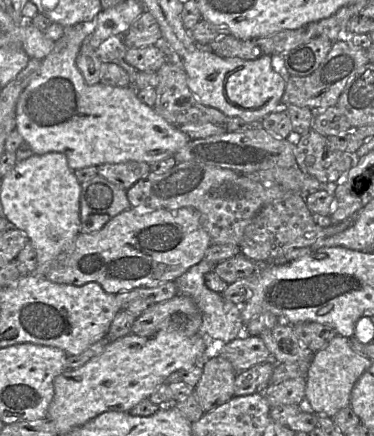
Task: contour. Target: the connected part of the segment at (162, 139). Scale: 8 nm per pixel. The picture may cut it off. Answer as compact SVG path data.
M79 23L65 28L64 35L55 42L54 49L42 60L38 76L27 85L17 101L16 130L34 154L43 155L50 152L65 154L68 166L73 171L89 166L128 161L153 164L173 157L191 139L177 126L160 116L153 107L143 103L133 87L115 87L102 83L88 85L85 82L76 66L76 58L92 32L93 23Z

